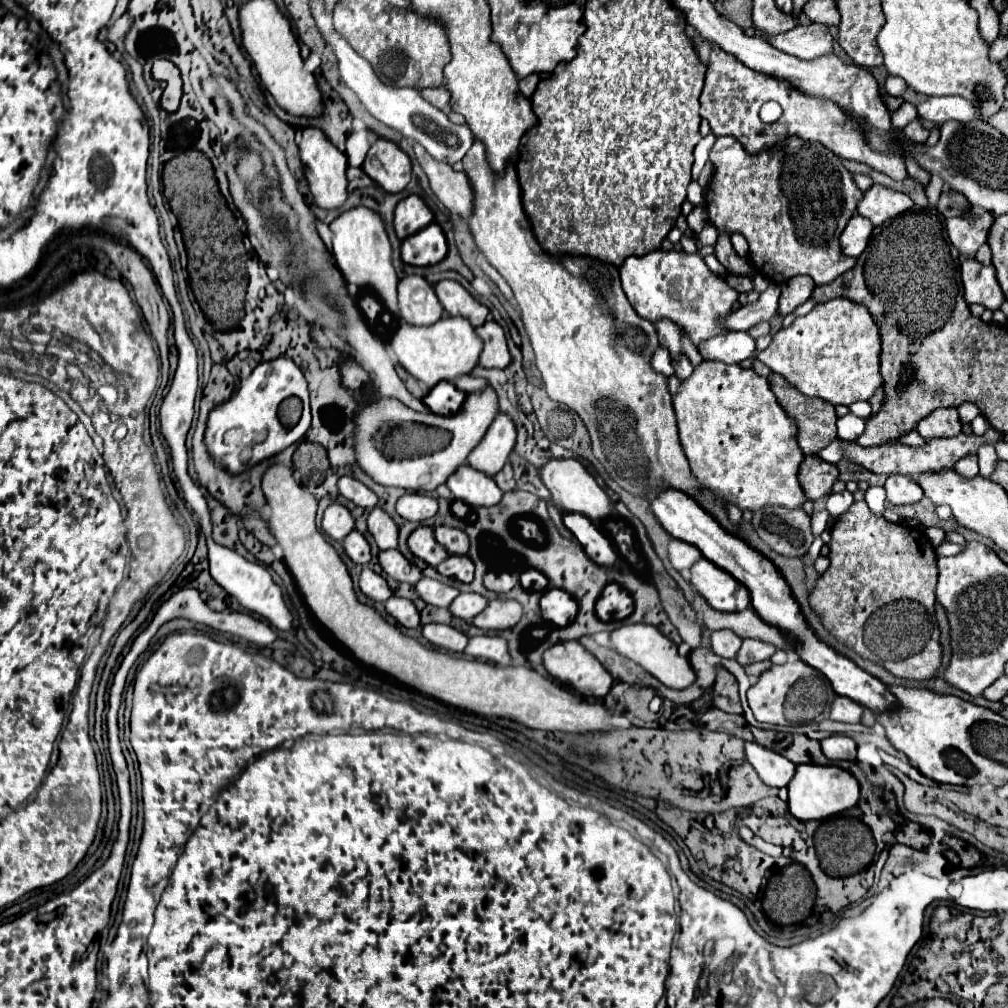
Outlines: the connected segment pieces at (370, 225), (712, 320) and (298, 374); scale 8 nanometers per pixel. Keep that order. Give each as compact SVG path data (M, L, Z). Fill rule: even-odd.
M357 206L353 210L343 212L339 218L335 218L329 228L333 232L333 256L337 260L339 270L343 272L343 278L349 284L373 290L373 294L387 306L387 310L397 316L399 314L397 310L399 278L391 264L391 244L389 244L381 216L369 208Z
M655 250L641 258L631 256L621 266L621 284L625 296L639 316L649 322L659 322L663 318L671 320L695 346L713 336L729 332L721 320L731 312L737 292L725 282L725 278L713 274L699 254Z
M275 358L269 362L259 364L251 376L243 382L243 386L233 394L225 404L211 410L207 420L207 432L205 432L205 444L209 454L215 462L219 462L225 470L239 474L249 466L255 466L261 460L267 460L287 446L295 444L307 428L311 426L311 410L309 410L309 392L307 392L307 380L303 372L297 368L297 364L289 358ZM299 396L303 400L303 416L299 424L293 428L283 428L277 418L279 404L289 398Z

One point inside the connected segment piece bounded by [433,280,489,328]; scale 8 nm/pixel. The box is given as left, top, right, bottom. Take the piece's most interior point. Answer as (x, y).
(454, 298)

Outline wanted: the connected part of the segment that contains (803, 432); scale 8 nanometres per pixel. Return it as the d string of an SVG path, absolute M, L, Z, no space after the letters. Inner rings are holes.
M771 374L769 384L771 384L773 394L777 396L779 406L785 410L785 414L789 418L795 420L795 424L797 424L797 444L801 446L801 452L805 456L817 454L821 448L825 448L827 444L831 444L837 438L837 426L835 426L837 416L835 416L833 404L829 404L829 402L825 402L821 398L807 398L807 396L803 396L793 386L789 386L779 374Z

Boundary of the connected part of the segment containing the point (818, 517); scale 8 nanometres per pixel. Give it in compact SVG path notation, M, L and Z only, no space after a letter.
M819 510L811 514L811 528L815 536L821 536L821 532L827 528L827 520L829 520L829 512L827 510Z

